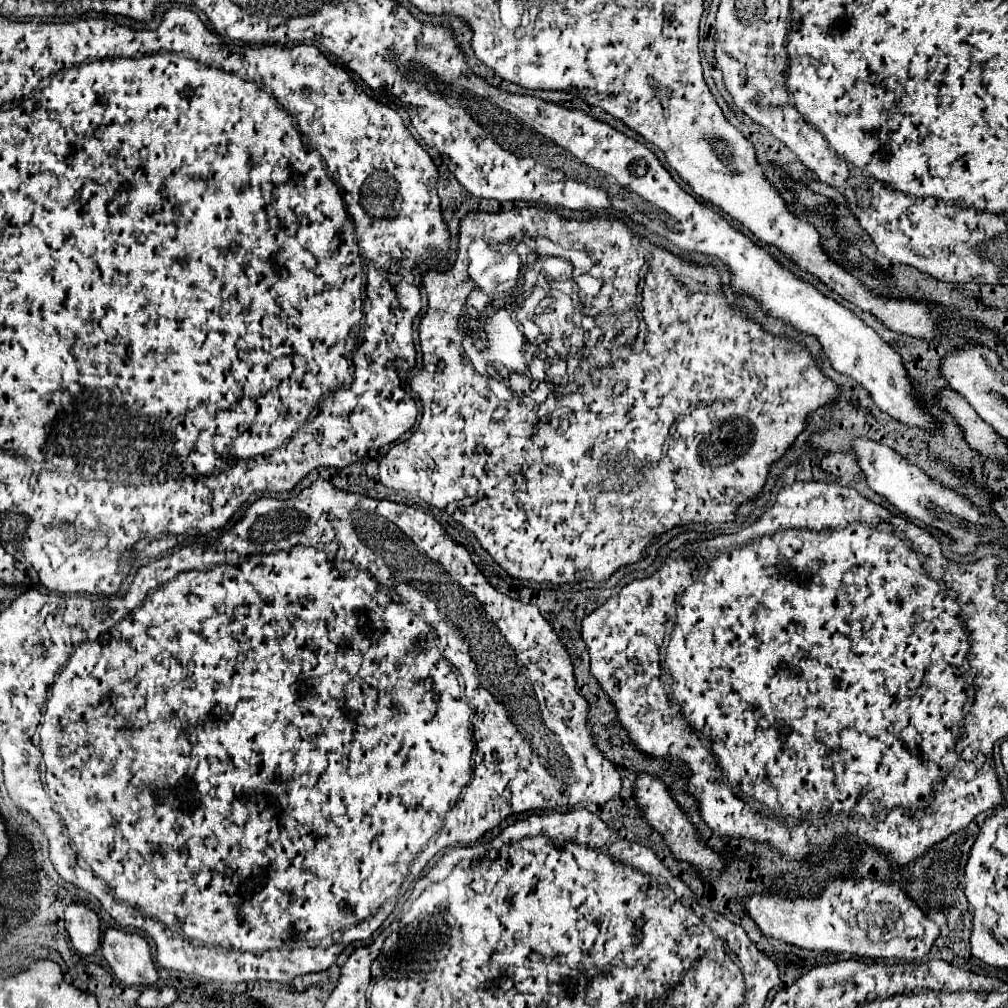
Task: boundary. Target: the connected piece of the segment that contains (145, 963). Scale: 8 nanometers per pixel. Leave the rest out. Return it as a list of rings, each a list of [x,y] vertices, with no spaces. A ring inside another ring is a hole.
[[[106,929],[100,949],[120,983],[142,987],[158,983],[160,975],[144,937],[120,929]]]

